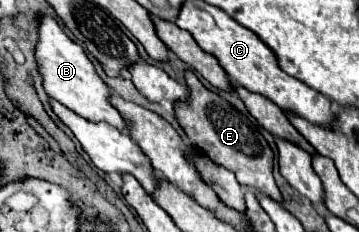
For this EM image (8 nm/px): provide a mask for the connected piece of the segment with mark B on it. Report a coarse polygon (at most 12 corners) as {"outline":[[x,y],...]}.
{"outline":[[42,17],[36,59],[52,99],[128,127],[86,51]]}

